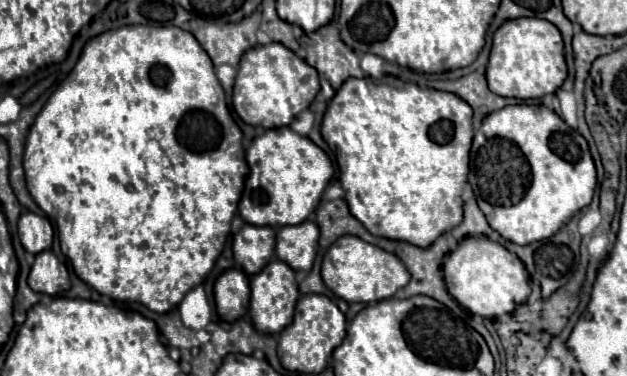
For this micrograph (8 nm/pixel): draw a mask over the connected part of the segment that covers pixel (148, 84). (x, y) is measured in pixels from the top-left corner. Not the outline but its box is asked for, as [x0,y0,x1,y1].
[24,25,248,313]

